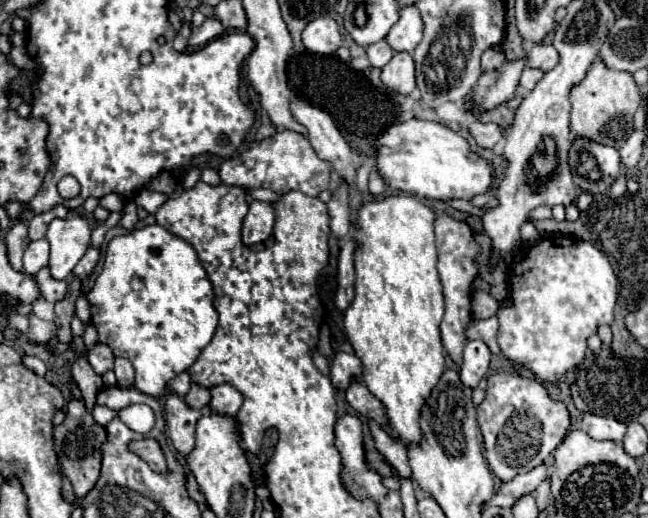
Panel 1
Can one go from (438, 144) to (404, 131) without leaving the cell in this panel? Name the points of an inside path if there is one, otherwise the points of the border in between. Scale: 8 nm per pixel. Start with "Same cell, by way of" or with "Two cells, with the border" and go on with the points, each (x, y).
Same cell, by way of (421, 136)

